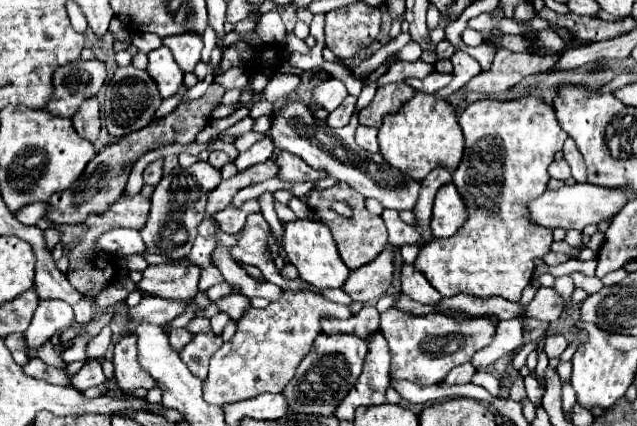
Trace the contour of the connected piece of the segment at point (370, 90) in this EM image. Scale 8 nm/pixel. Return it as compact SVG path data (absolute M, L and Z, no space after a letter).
M376 81L364 83L364 89L362 89L362 93L360 93L360 97L358 97L358 103L356 103L356 111L362 111L362 109L372 101L374 93L376 93Z

